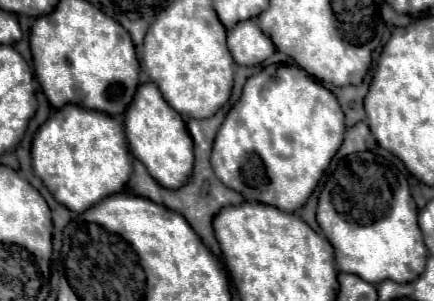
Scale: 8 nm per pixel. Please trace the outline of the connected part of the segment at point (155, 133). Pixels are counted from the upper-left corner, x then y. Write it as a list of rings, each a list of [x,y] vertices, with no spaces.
[[[154,83],[138,87],[138,97],[134,97],[134,105],[130,105],[130,109],[124,113],[124,129],[132,155],[144,163],[148,173],[162,187],[180,189],[190,181],[194,167],[192,137],[180,113],[170,109],[170,105],[166,105],[162,93]]]

